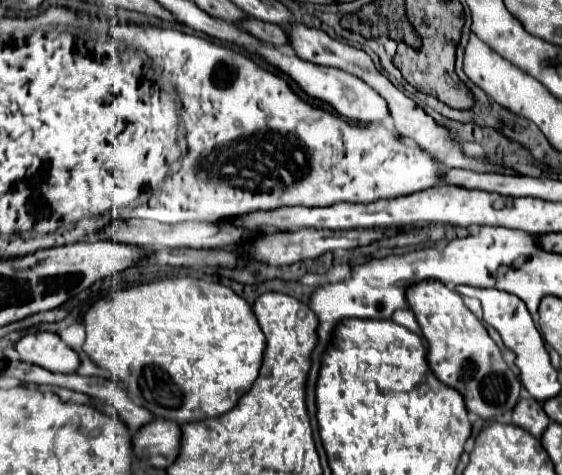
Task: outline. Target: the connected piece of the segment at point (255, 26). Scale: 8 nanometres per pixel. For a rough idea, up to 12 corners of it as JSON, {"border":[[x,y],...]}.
{"border":[[250,18],[240,26],[266,44],[286,46],[276,24]]}

